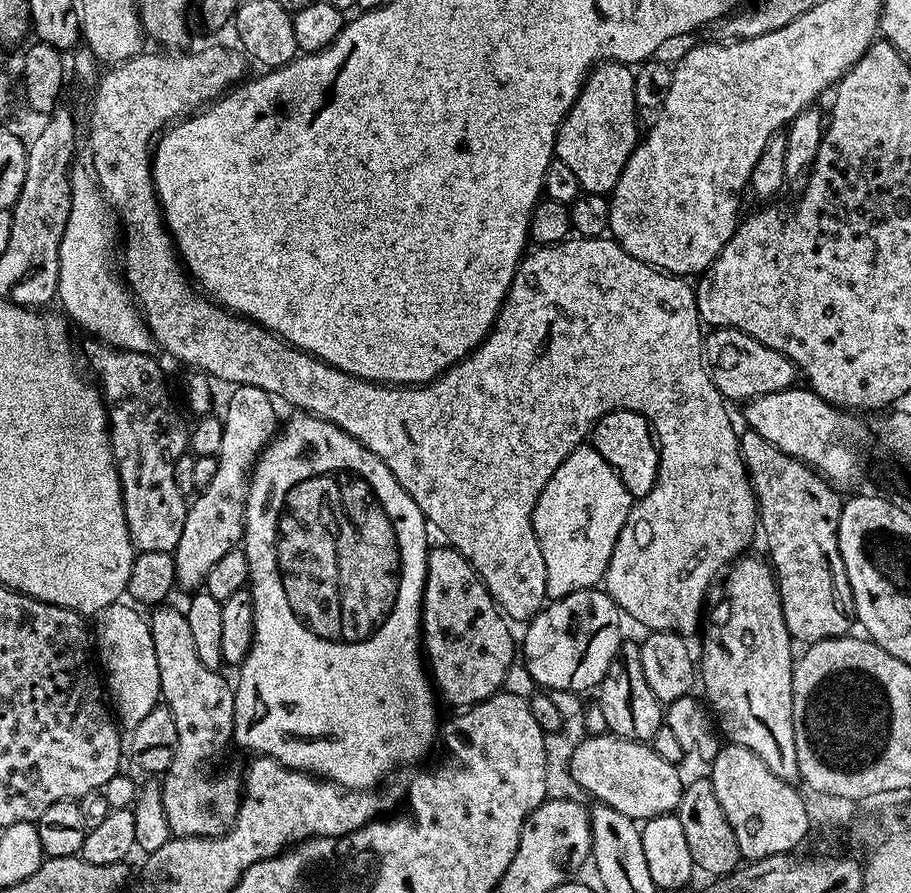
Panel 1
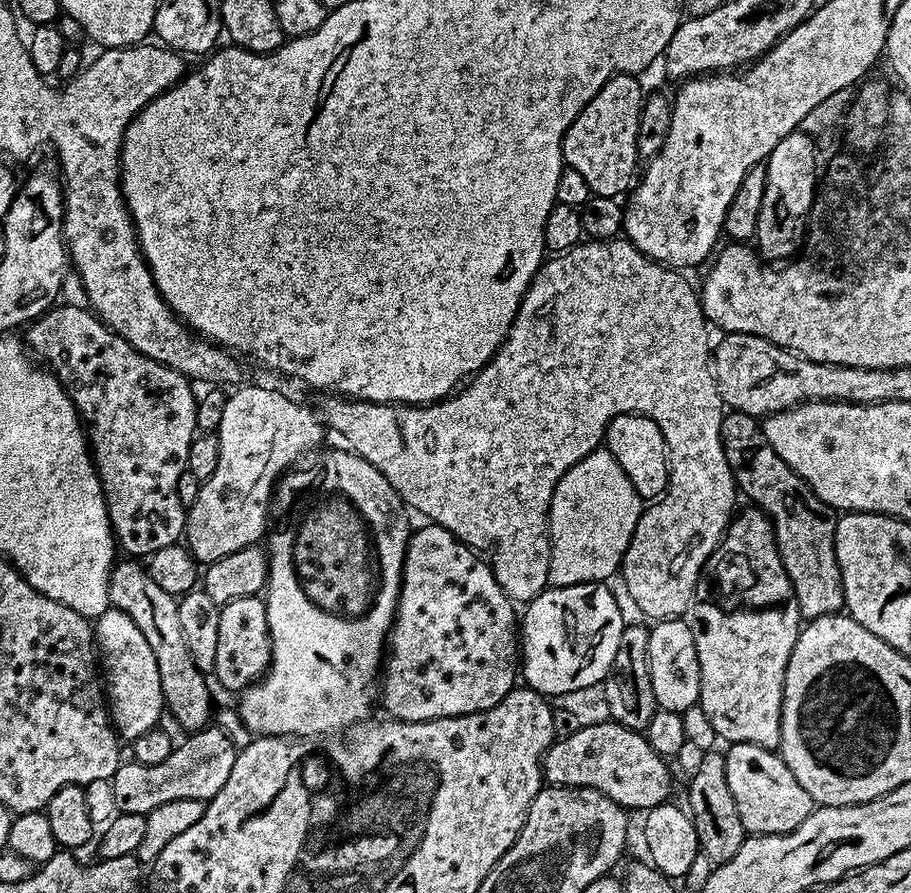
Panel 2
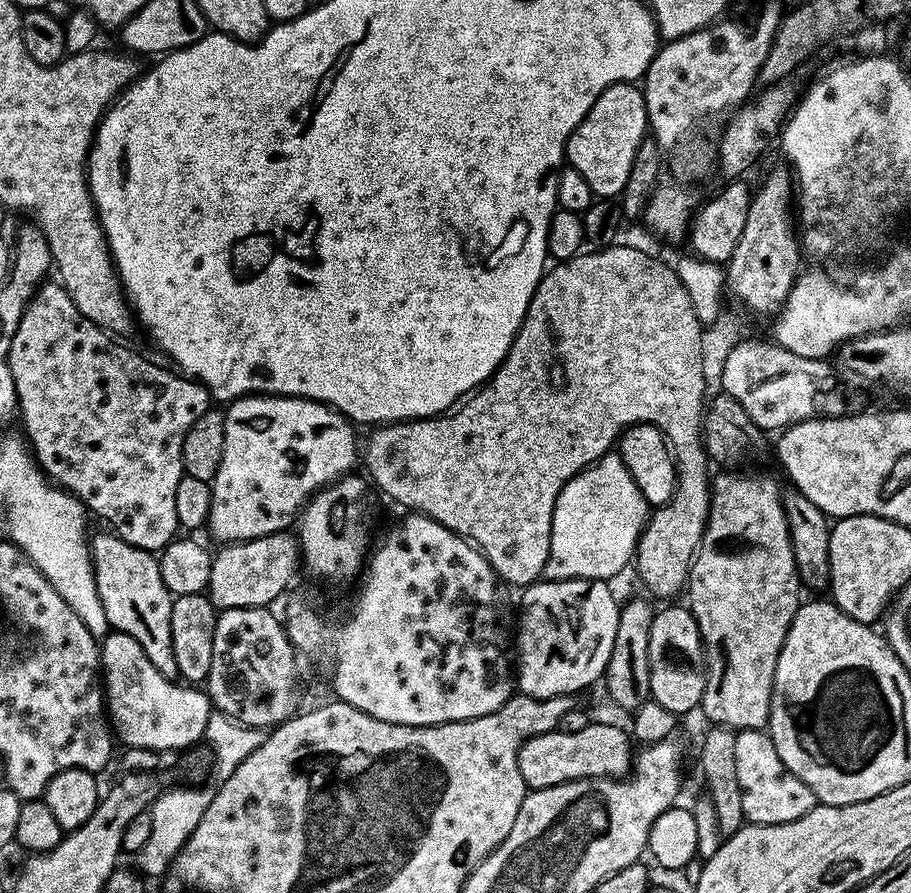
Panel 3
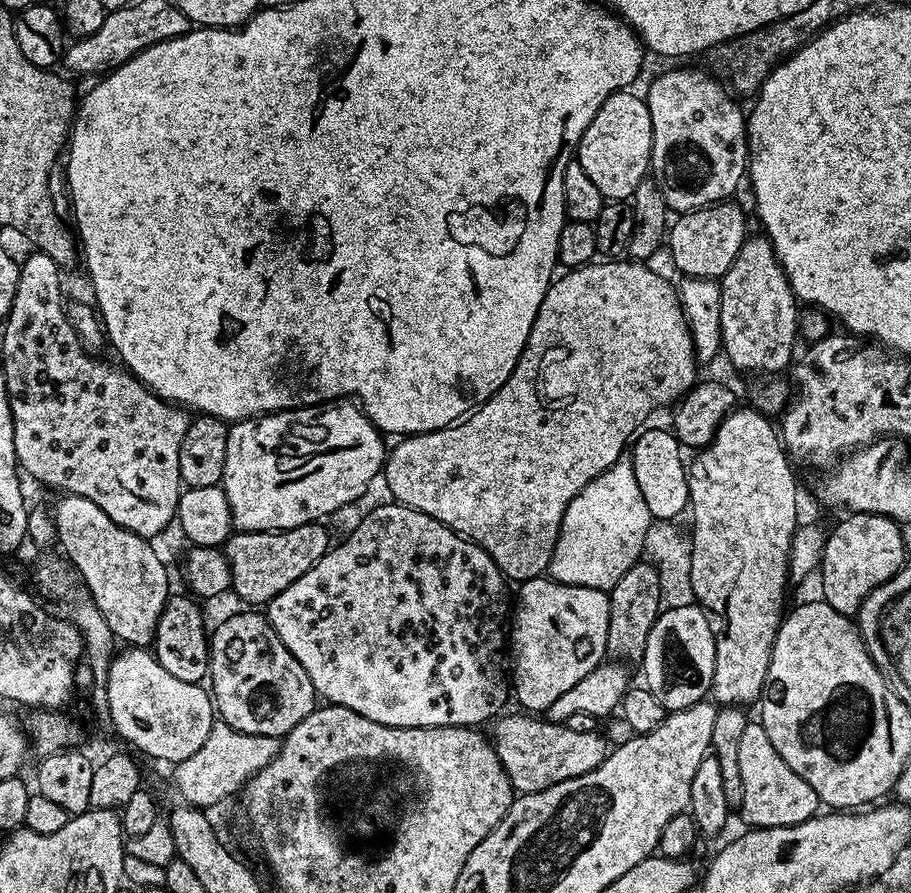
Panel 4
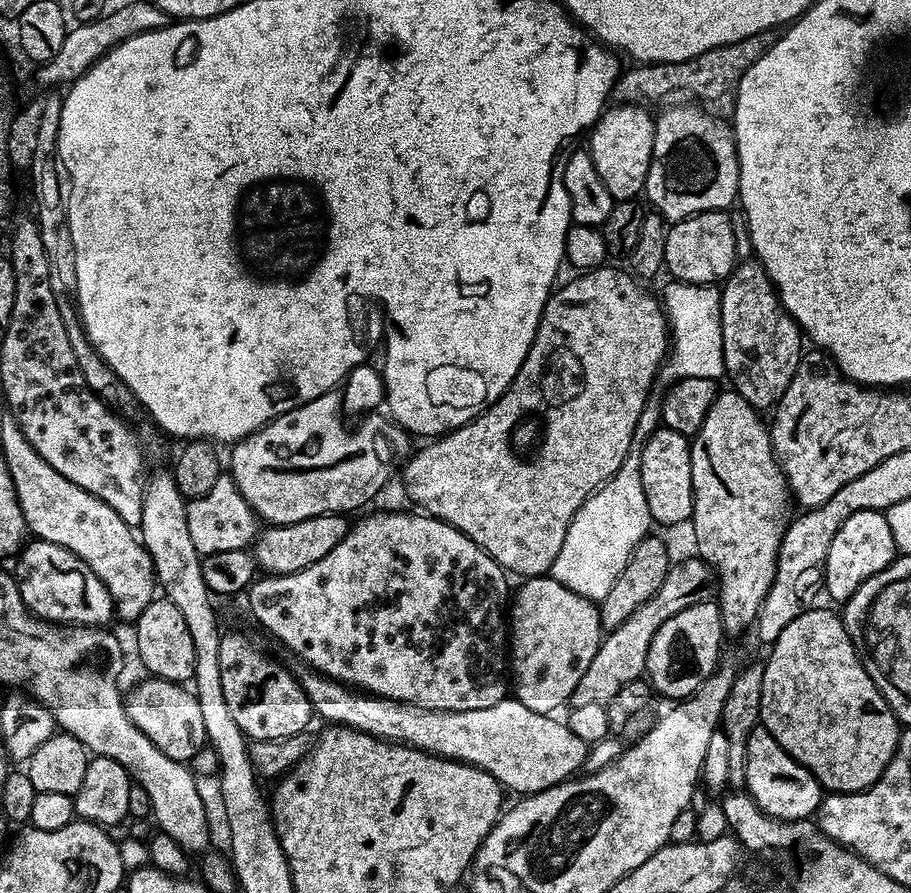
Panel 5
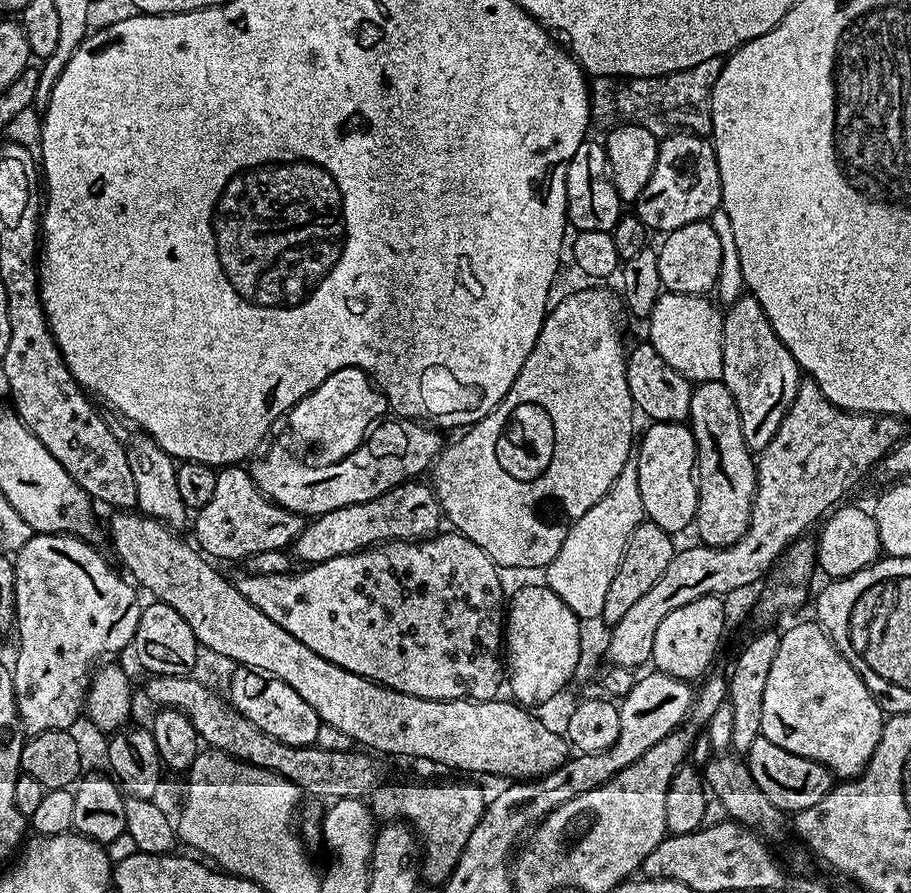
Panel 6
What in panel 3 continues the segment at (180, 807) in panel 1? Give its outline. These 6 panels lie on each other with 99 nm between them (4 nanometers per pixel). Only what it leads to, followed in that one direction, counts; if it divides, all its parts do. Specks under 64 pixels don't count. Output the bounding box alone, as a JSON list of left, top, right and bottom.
[90,531,175,677]

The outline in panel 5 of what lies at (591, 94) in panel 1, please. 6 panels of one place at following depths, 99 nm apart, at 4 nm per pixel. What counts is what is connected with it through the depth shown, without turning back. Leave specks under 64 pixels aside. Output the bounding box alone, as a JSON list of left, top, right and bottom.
[586,104,656,201]

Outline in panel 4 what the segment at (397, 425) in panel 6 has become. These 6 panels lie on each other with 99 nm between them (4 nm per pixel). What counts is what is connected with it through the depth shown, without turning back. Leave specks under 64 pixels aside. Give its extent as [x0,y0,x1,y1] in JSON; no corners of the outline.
[222,402,386,532]

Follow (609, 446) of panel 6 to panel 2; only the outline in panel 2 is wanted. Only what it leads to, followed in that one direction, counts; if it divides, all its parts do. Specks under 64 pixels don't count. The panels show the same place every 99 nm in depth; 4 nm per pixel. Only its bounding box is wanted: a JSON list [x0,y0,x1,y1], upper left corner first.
[322,238,738,621]

